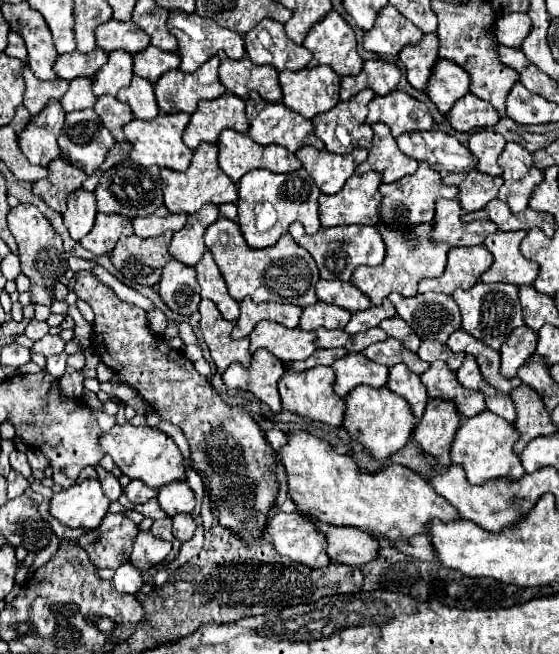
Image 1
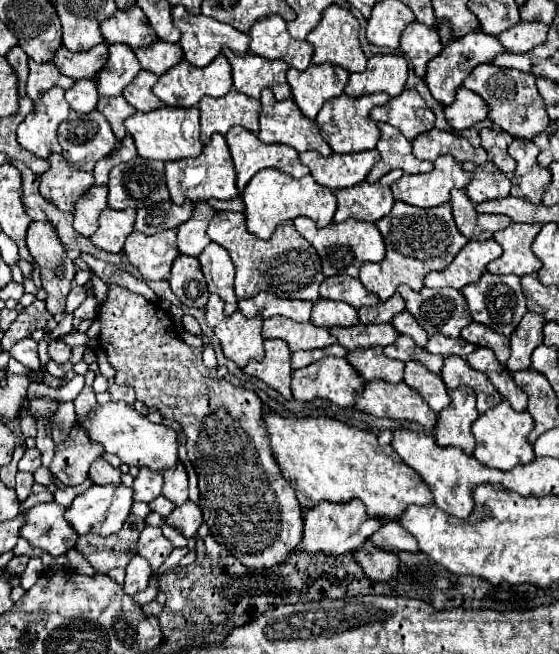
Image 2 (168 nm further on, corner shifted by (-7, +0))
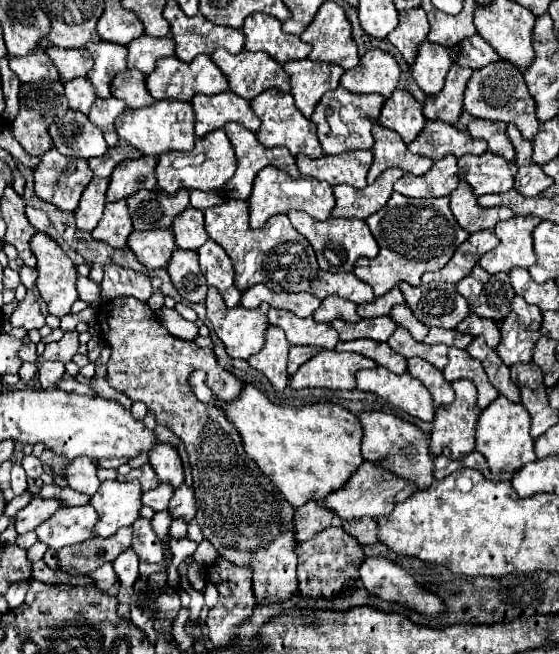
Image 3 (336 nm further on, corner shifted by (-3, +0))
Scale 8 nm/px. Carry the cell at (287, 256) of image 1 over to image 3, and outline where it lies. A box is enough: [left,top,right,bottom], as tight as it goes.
[205,199,319,293]

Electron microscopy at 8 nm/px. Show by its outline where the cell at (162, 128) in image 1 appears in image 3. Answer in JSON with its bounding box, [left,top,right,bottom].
[115,101,195,157]

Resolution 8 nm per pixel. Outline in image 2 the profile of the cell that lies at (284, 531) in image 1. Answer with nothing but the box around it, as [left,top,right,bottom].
[301,501,387,555]

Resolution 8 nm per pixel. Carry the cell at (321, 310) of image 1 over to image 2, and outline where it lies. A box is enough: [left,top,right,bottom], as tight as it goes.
[311,299,359,327]

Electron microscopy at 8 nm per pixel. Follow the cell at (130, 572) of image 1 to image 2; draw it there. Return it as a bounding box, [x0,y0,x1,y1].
[125,557,151,595]

